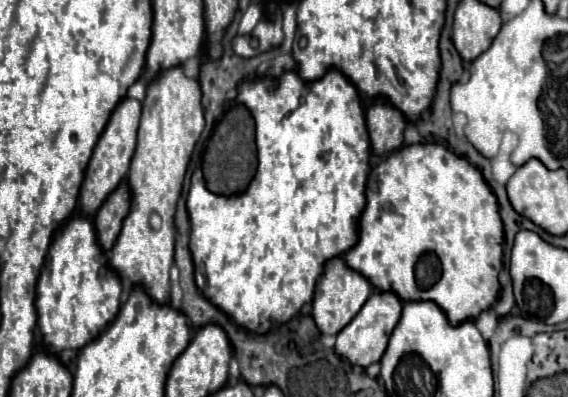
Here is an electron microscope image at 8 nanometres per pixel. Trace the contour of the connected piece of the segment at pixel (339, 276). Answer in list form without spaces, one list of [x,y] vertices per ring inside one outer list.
[[[340,256],[326,262],[326,268],[318,280],[318,296],[312,302],[312,316],[322,334],[338,334],[362,308],[372,294],[372,284],[356,270],[352,270]]]

